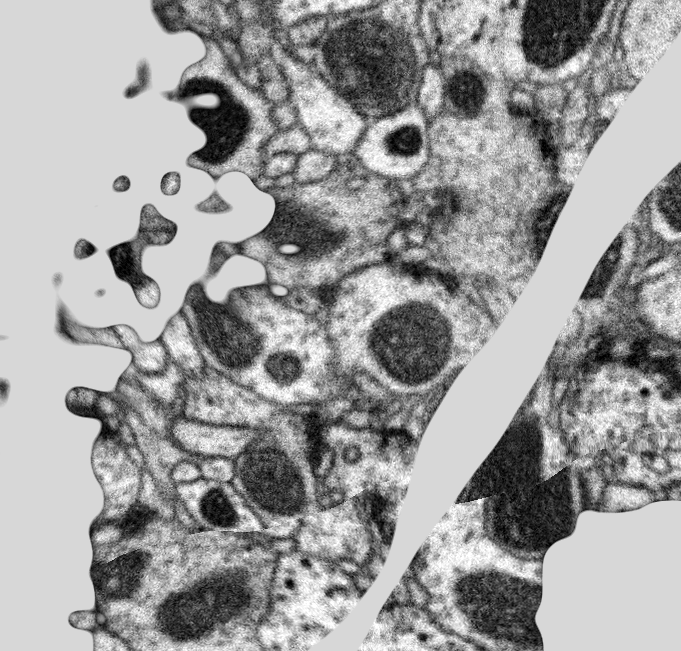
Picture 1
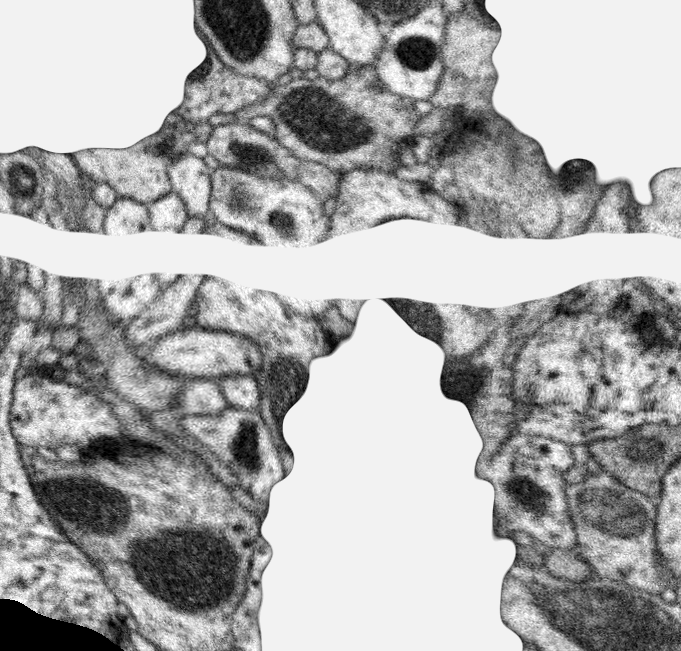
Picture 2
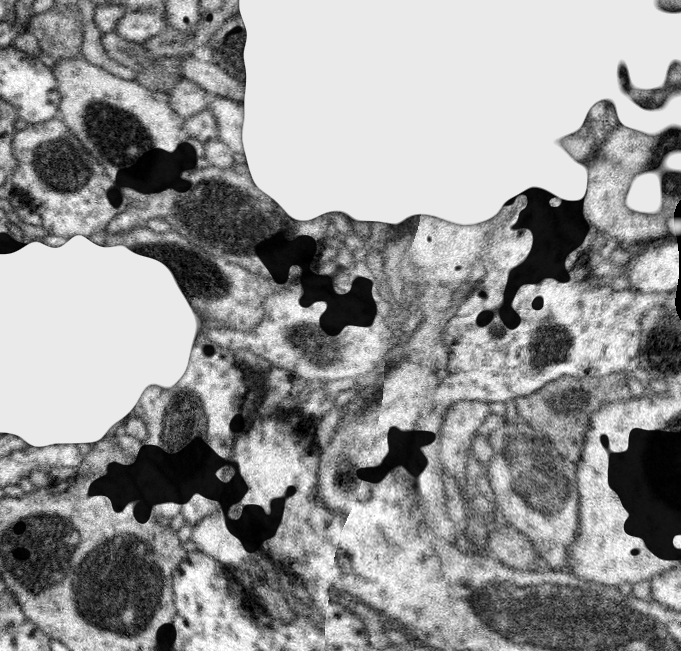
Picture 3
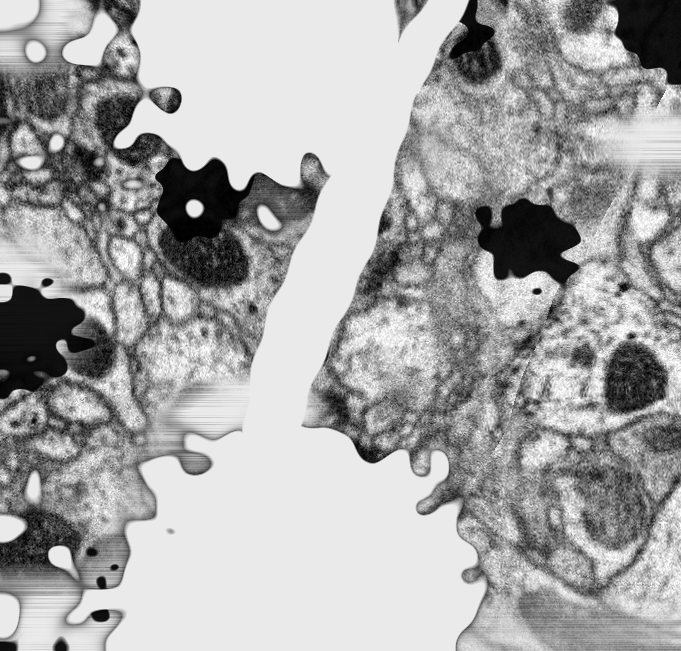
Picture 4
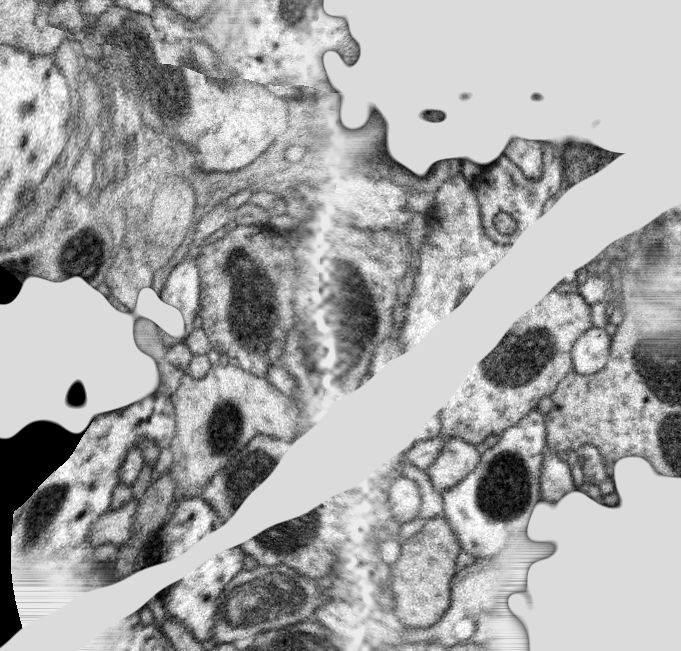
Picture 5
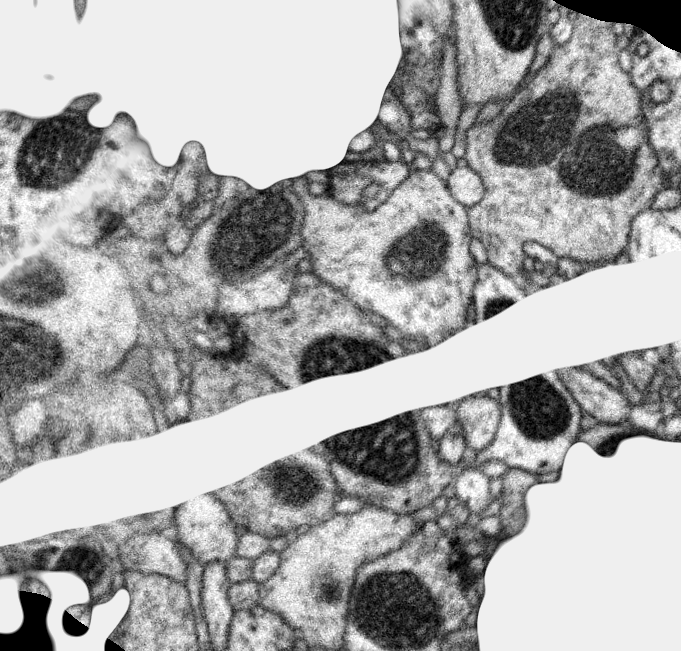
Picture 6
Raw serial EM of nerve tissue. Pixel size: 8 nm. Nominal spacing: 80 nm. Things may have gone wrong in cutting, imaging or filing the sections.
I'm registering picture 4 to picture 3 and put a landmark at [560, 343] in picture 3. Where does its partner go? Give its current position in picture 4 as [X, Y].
[652, 380]

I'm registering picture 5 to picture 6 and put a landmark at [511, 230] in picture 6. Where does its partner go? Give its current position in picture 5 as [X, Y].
[584, 418]

